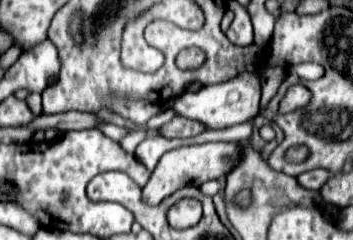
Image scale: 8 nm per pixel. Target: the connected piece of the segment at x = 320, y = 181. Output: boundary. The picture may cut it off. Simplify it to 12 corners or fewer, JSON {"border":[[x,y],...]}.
{"border":[[320,168],[300,174],[308,190],[320,190],[332,172]]}

